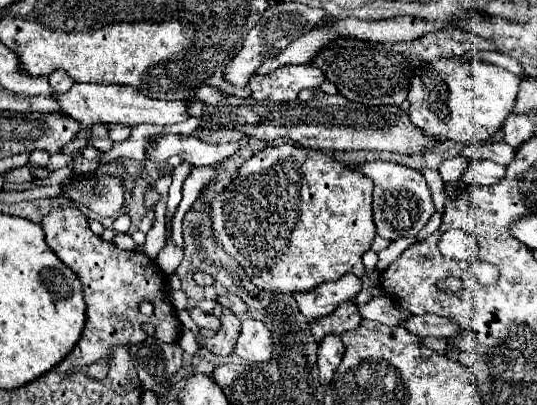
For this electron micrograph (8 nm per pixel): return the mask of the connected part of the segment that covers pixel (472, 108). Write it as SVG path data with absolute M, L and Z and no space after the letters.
M461 57L437 59L429 65L419 67L419 73L411 77L409 93L407 93L407 101L411 105L409 107L411 123L415 127L419 127L421 131L425 131L427 135L437 137L439 141L453 139L453 141L461 141L461 143L485 143L503 127L509 111L515 105L519 83L521 83L521 79L517 75L513 75L507 69L501 69L497 65L485 63L479 57L475 57L471 61L463 61Z

